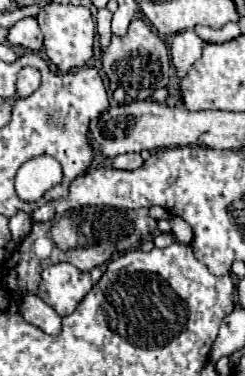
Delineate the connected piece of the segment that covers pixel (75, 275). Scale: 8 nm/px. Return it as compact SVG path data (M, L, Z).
M58 263L42 271L38 295L60 317L64 317L76 309L76 303L84 299L92 285L90 273L84 273L70 263Z

